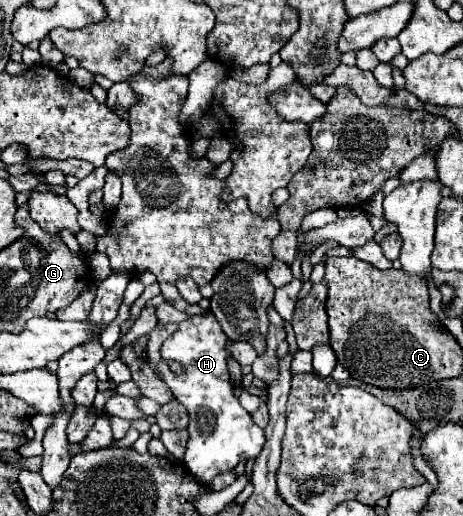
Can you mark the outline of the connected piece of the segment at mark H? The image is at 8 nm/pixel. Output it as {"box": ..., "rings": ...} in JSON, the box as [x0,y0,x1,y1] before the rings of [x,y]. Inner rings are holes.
{"box":[156,310,264,484],"rings":[[[206,310],[204,314],[188,316],[178,324],[178,330],[164,340],[160,348],[162,362],[156,366],[158,376],[172,390],[176,400],[188,410],[190,422],[186,426],[188,446],[184,464],[194,478],[200,478],[202,484],[210,484],[210,480],[220,472],[236,468],[240,460],[258,456],[264,446],[264,430],[252,420],[250,412],[246,412],[234,396],[234,386],[228,372],[228,358],[232,356],[228,350],[230,344],[232,340],[224,334],[222,326],[216,322],[216,316]],[[168,358],[182,362],[186,368],[184,374],[170,372],[168,364],[164,364]]]}

